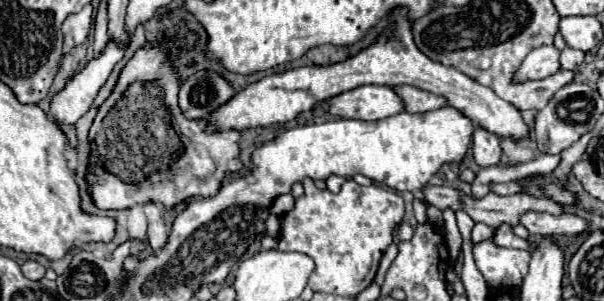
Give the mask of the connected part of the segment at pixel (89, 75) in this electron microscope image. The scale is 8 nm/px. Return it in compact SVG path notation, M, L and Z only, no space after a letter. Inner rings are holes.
M107 44L101 58L91 60L83 72L77 72L67 86L53 96L51 110L47 112L51 120L59 124L75 124L91 106L99 88L109 78L113 66L123 58L123 52L115 44Z

